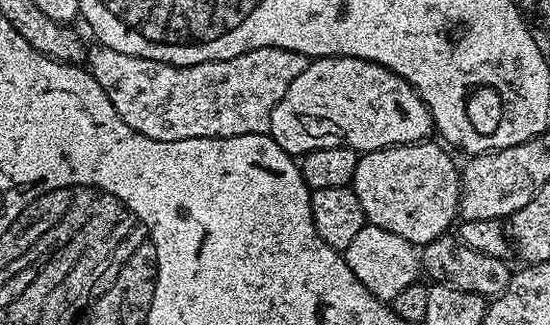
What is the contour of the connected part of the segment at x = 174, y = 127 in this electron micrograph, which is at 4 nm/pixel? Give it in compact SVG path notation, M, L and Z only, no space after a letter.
M99 43L93 47L85 53L85 67L116 106L116 114L132 130L164 142L269 133L272 110L308 63L304 54L283 48L257 48L236 58L176 66L120 54Z

